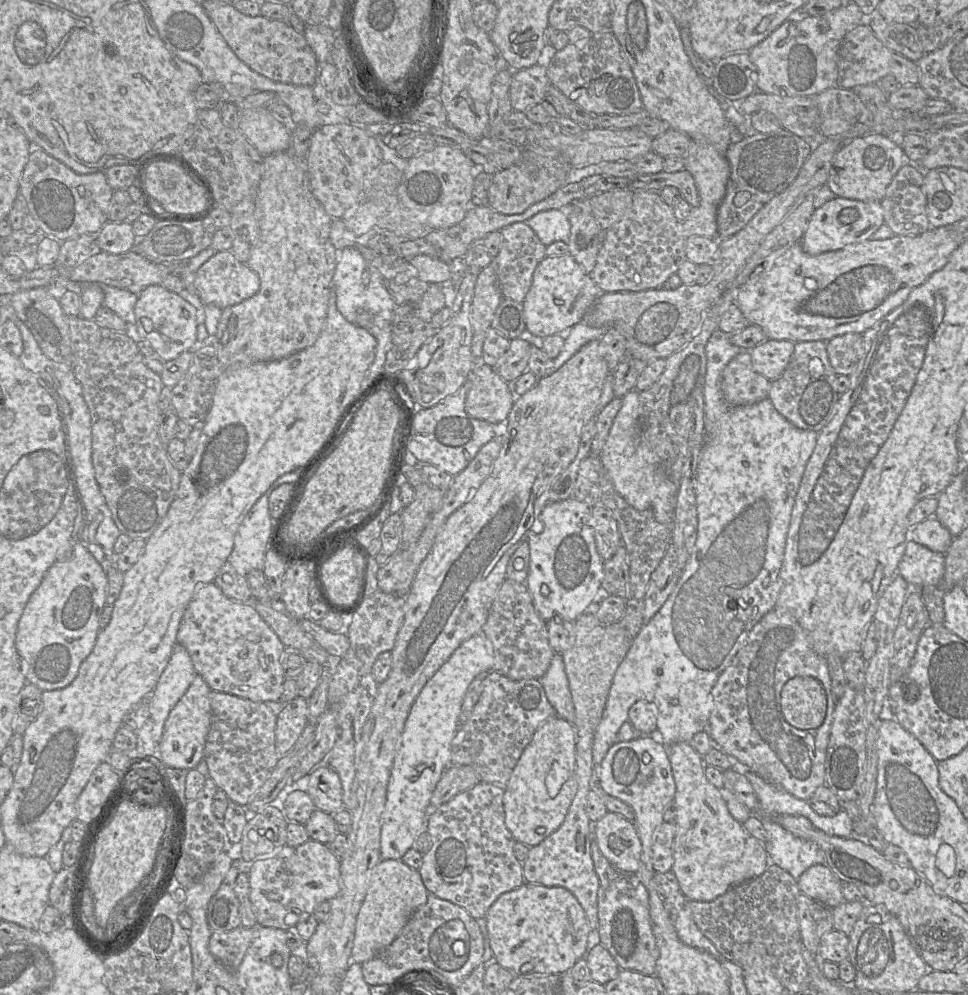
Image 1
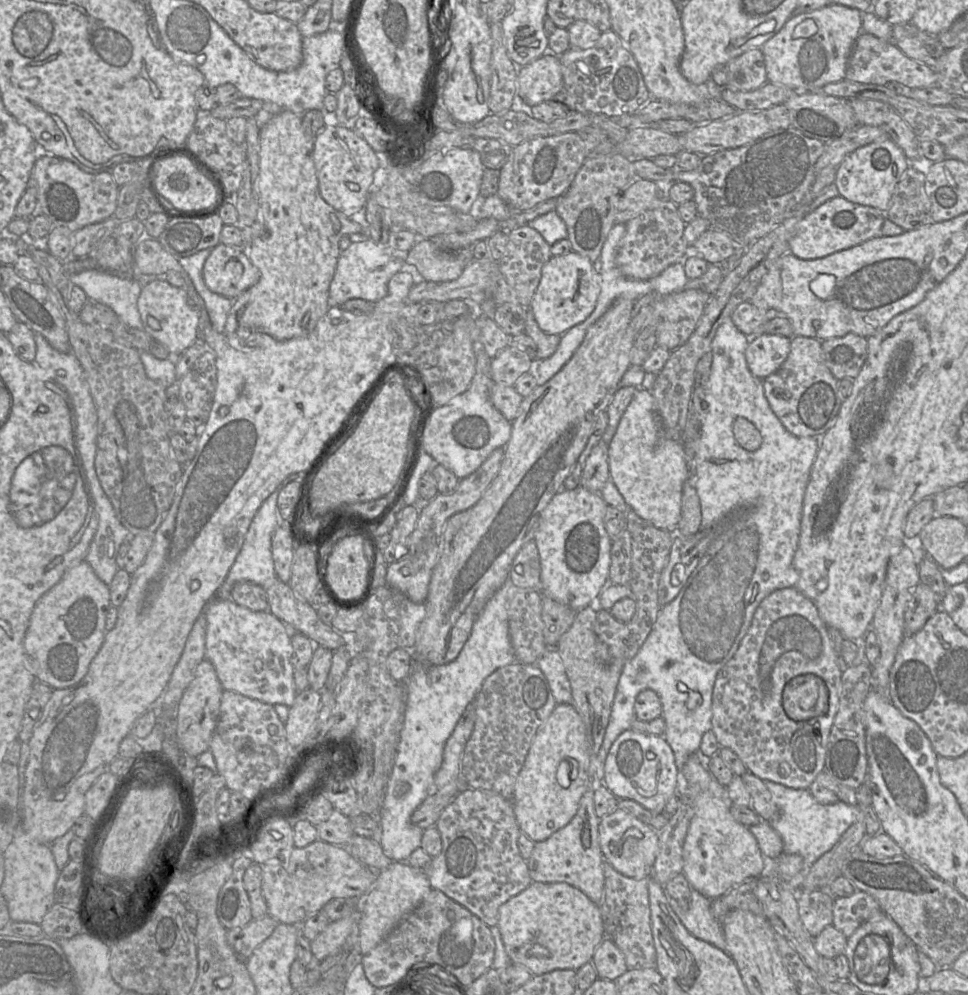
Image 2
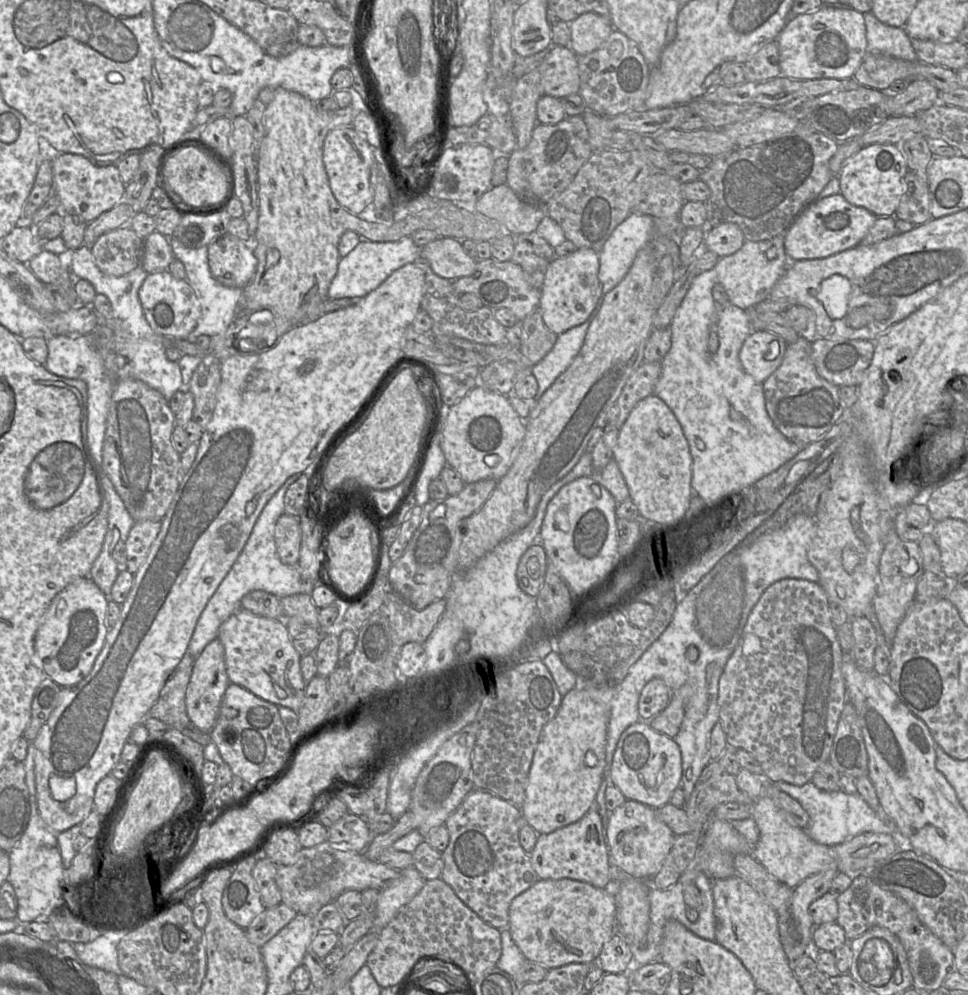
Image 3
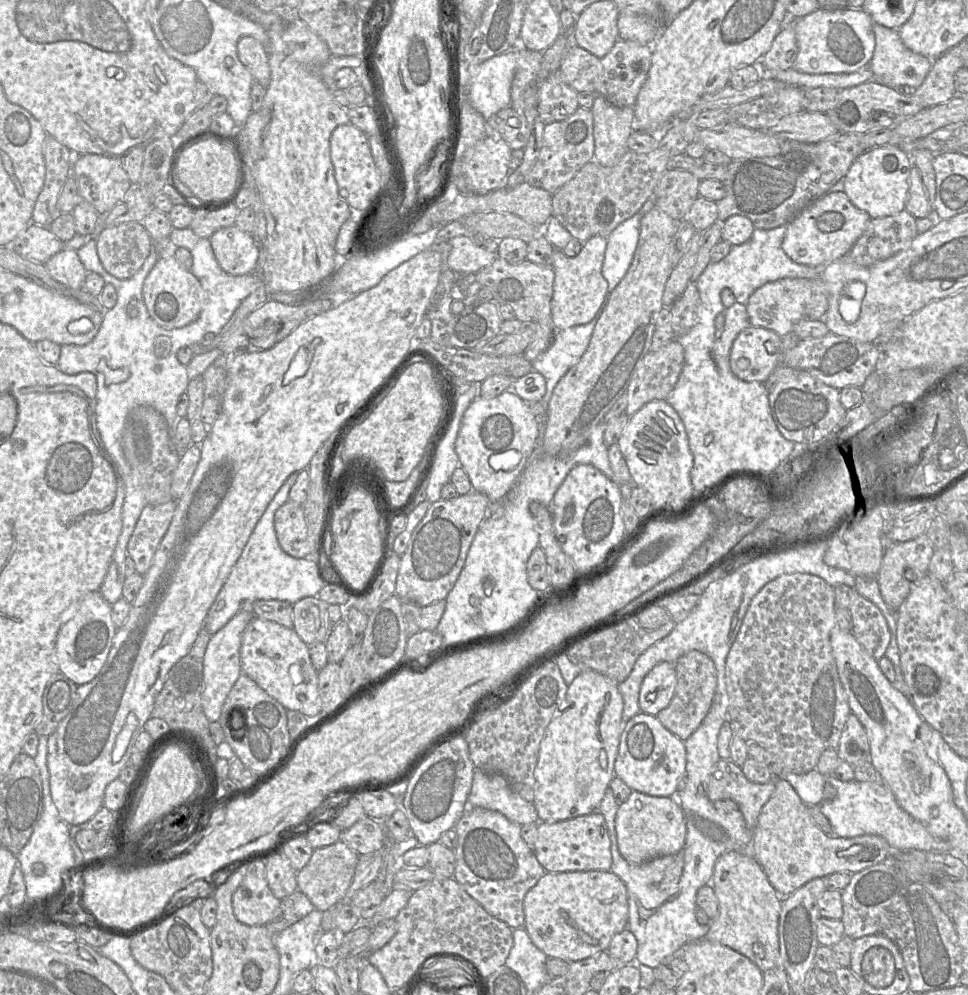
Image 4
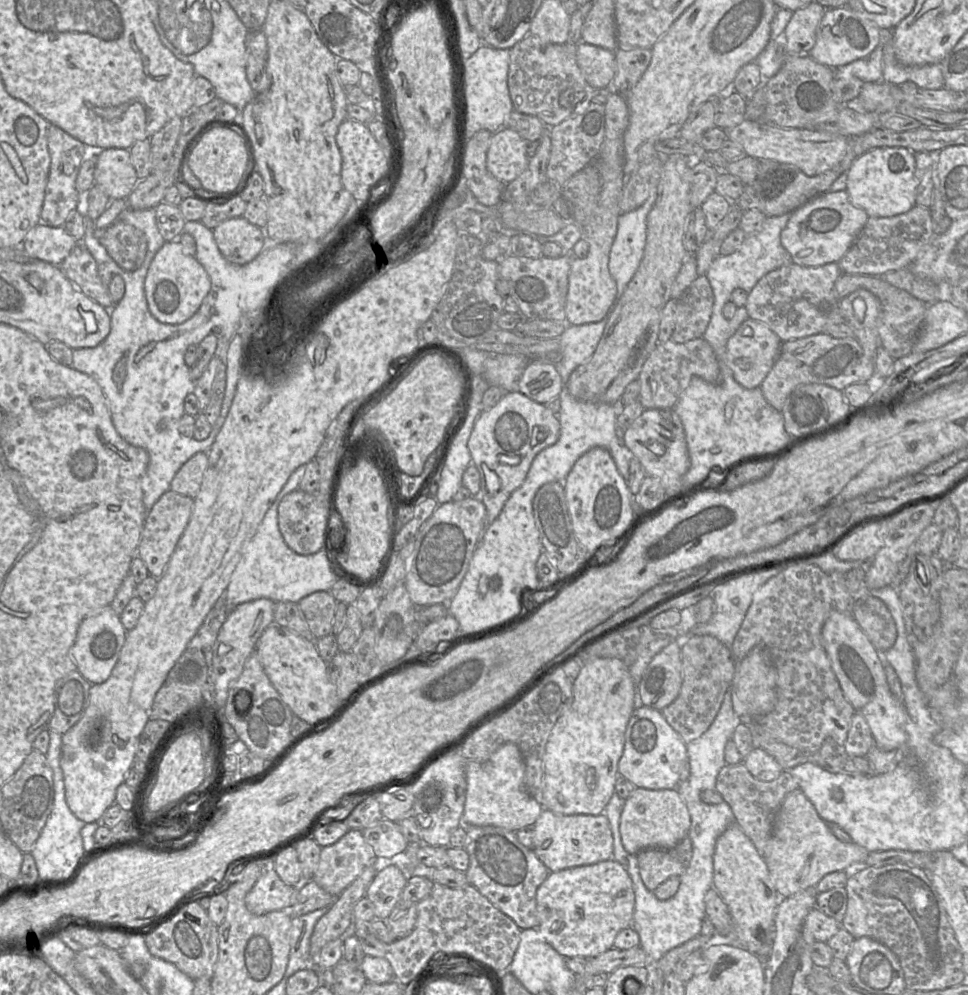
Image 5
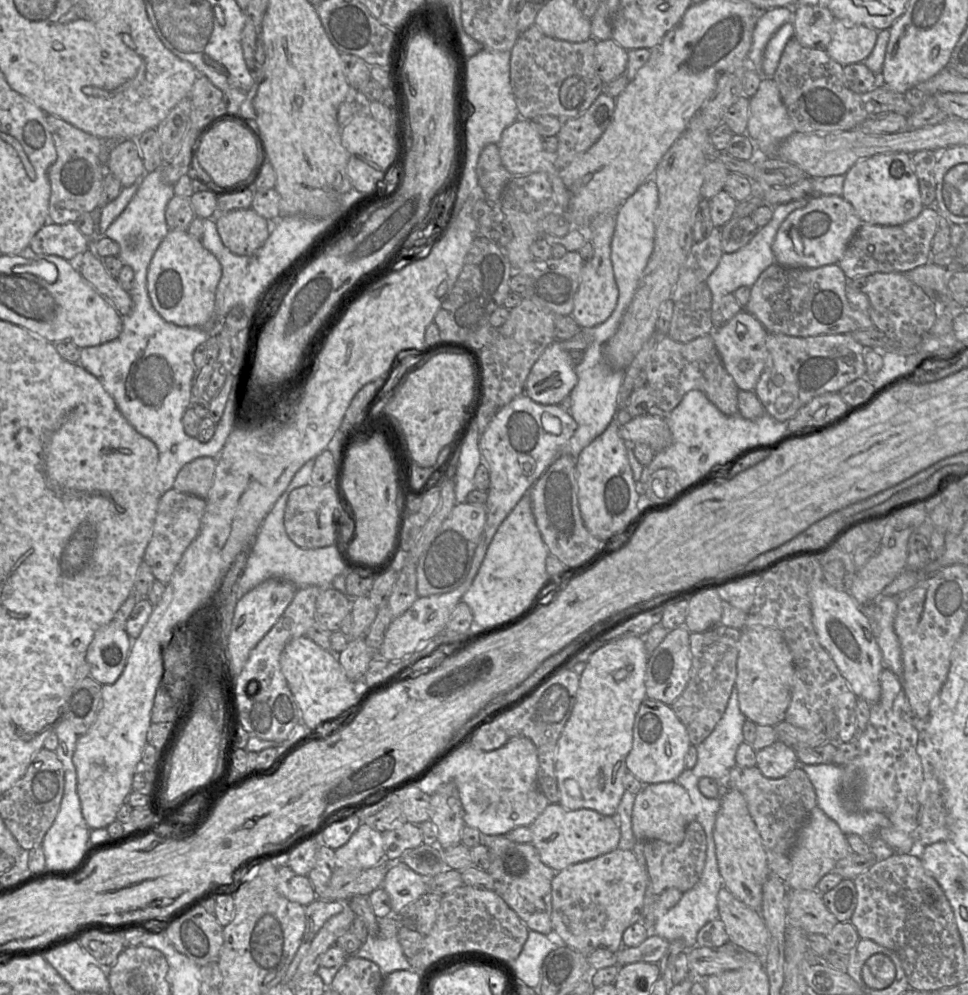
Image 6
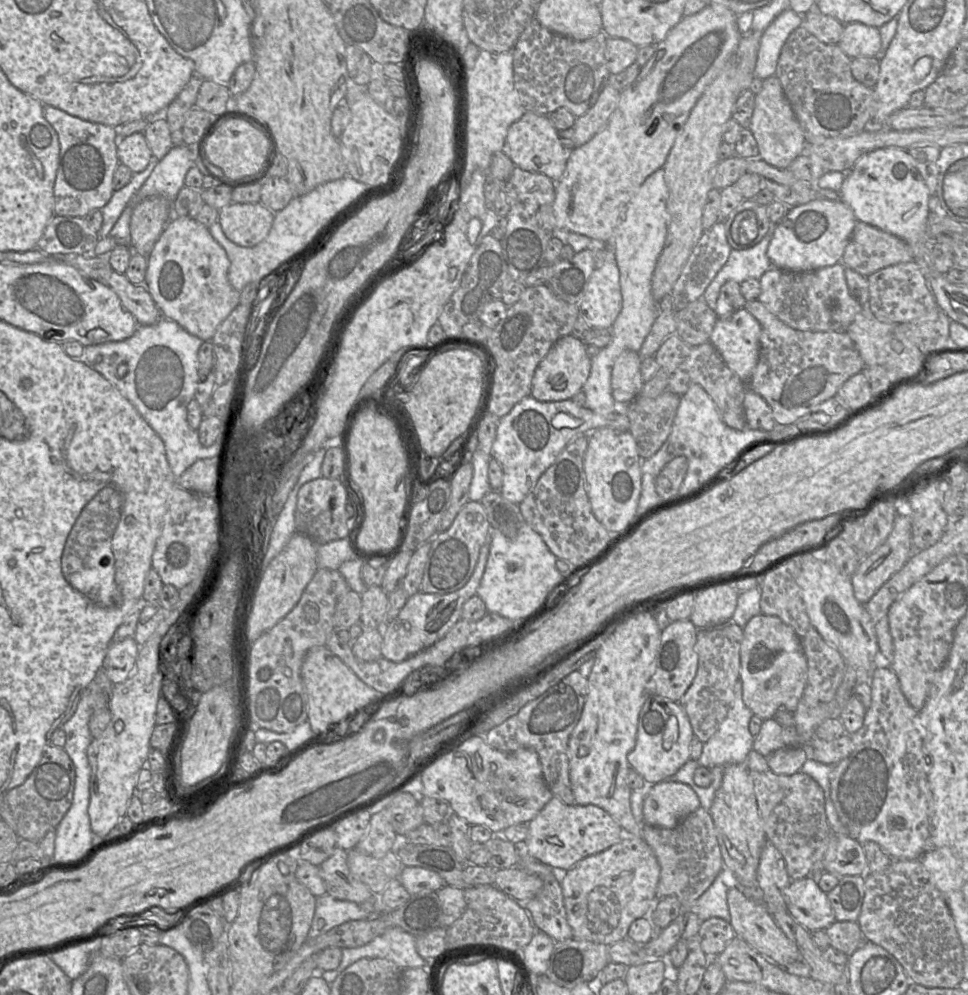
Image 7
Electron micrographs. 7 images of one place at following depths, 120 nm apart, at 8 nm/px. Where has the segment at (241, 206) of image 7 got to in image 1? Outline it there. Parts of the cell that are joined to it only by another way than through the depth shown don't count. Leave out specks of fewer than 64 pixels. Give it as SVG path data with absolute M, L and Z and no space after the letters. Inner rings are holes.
M218 251L206 261L193 278L193 292L204 305L215 305L221 309L241 303L255 295L260 289L258 275L245 263L240 262L232 251Z

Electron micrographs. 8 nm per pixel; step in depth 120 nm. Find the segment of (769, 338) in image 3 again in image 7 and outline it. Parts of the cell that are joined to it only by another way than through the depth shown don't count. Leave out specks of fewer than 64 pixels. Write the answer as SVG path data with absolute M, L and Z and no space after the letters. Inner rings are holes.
M745 308L734 312L727 319L717 319L710 342L716 348L725 364L747 385L758 363L760 353L761 325Z

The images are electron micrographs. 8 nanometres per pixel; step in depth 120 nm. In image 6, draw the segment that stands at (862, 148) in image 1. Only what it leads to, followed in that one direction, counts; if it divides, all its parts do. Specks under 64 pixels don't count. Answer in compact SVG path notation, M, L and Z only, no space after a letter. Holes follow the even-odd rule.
M875 154L856 162L846 173L842 197L855 209L862 223L896 226L916 218L924 208L912 155Z

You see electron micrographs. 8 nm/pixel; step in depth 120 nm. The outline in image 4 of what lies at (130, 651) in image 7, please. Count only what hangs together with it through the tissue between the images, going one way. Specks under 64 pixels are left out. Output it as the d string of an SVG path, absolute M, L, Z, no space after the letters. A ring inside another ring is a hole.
M96 591L82 596L76 614L61 625L56 638L55 654L59 671L76 685L93 680L107 659L116 631L112 607L101 593Z

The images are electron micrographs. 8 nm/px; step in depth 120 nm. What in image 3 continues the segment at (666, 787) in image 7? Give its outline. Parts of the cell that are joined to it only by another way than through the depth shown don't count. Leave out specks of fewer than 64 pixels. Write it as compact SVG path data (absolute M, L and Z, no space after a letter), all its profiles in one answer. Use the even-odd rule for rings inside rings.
M626 800L622 805L611 812L608 818L606 830L608 858L610 853L615 859L617 866L637 879L651 880L651 878L659 872L674 843L675 834L666 824L658 819L656 809L657 808L652 808L638 801Z

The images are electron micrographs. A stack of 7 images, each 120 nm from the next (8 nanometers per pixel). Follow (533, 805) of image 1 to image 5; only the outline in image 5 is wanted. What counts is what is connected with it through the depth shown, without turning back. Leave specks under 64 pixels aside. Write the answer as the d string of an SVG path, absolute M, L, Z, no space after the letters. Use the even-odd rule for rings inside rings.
M597 658L587 662L573 682L573 699L556 721L543 757L543 809L561 815L599 815L615 793L618 763L624 752L625 732L635 710L635 685L629 667L617 658Z

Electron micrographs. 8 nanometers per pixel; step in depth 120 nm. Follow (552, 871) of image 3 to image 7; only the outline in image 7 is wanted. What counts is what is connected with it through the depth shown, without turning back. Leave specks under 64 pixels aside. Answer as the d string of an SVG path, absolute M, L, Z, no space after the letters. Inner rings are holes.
M556 796L528 823L528 828L524 843L526 853L553 867L559 876L582 859L602 852L621 840L621 826L607 811L593 804L570 806Z

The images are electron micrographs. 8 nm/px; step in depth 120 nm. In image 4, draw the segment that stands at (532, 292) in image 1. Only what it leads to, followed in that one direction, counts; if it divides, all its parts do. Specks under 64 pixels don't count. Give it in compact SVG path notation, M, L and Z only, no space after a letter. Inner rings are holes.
M593 236L583 243L580 253L575 257L568 257L562 250L553 247L551 266L555 277L551 317L555 330L587 324L596 316L608 289L608 283L602 275L606 246L607 237Z

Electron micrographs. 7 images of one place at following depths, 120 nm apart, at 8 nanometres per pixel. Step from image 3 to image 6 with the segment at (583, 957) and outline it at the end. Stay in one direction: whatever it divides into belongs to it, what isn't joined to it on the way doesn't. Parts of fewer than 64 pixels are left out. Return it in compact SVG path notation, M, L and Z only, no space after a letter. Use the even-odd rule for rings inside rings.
M638 844L634 850L615 849L591 860L582 861L560 872L556 872L551 883L552 914L551 921L556 939L584 954L597 948L607 948L617 952L623 947L622 936L632 924L641 920L644 897L650 884L643 846Z

